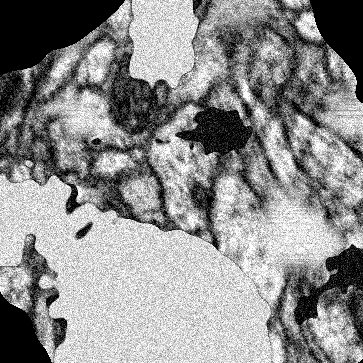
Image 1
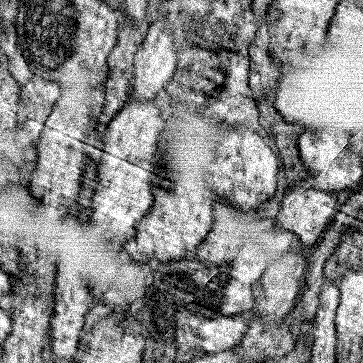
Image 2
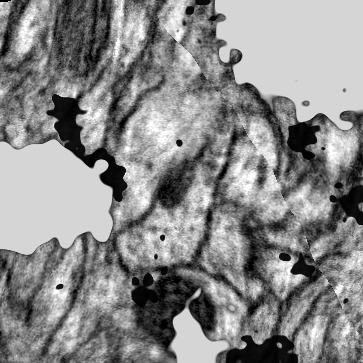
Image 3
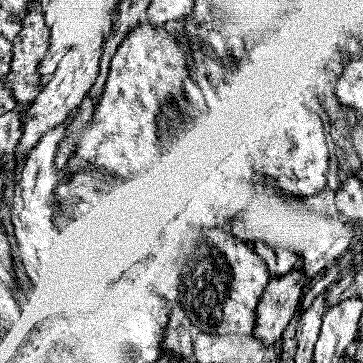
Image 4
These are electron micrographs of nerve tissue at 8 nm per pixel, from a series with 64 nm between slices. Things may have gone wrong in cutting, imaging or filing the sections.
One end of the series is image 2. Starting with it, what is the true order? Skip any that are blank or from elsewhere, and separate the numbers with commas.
2, 4, 3, 1

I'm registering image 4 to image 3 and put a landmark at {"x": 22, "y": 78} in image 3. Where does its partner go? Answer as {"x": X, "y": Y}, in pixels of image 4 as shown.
{"x": 30, "y": 20}

